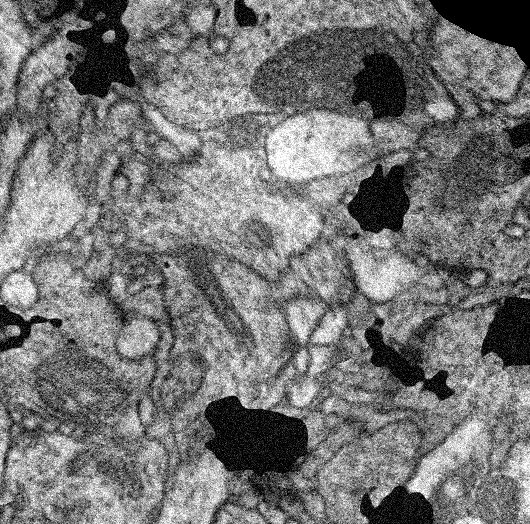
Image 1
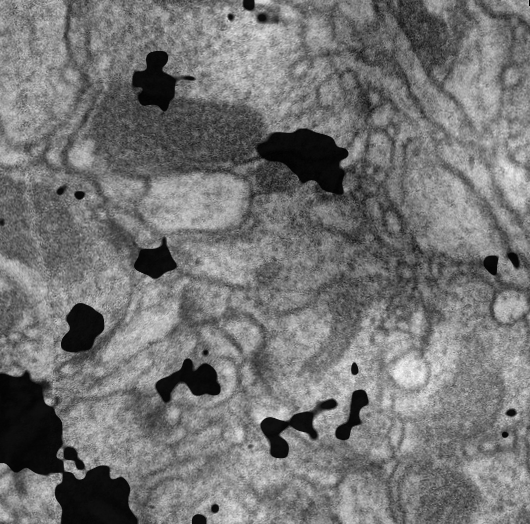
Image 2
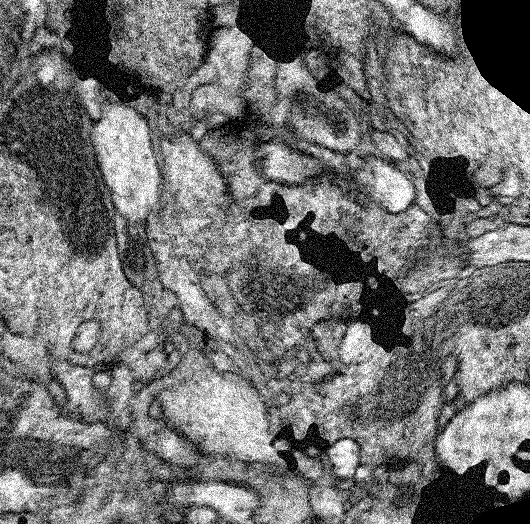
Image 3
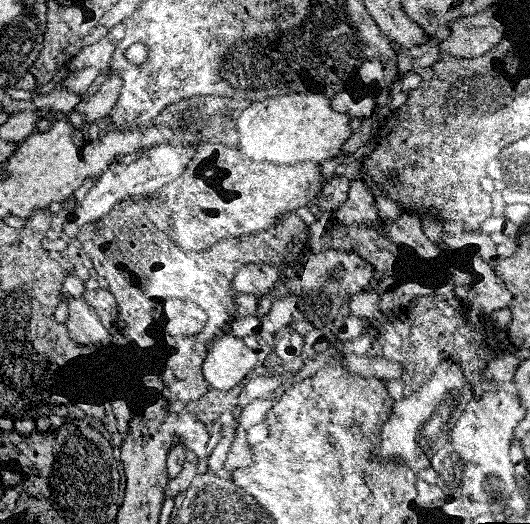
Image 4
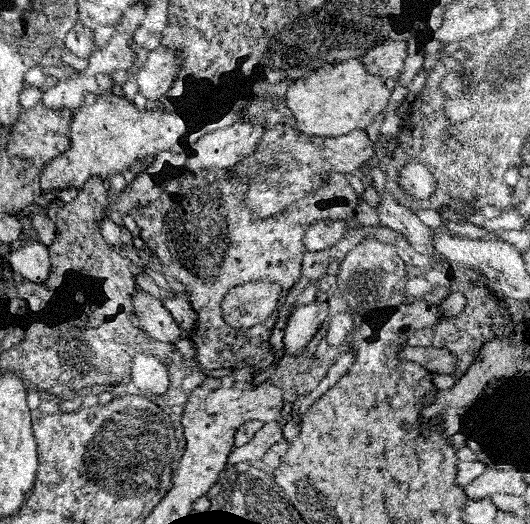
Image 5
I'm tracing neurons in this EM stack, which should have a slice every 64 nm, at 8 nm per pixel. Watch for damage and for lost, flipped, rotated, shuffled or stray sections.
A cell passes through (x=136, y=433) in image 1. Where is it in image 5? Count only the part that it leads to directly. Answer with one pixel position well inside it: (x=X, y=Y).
(x=151, y=376)

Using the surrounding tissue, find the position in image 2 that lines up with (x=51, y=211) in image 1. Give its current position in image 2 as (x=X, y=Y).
(x=459, y=237)

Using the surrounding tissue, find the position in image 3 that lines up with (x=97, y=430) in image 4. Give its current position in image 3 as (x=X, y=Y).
(x=449, y=294)

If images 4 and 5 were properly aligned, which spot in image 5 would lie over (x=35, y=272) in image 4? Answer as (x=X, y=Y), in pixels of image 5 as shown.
(x=99, y=260)

